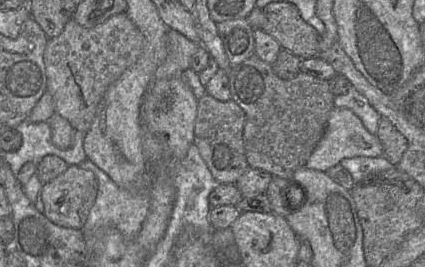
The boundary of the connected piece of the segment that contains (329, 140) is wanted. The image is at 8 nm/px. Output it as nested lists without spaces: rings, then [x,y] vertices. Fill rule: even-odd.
[[[334,107],[330,113],[325,133],[310,155],[305,167],[326,172],[343,159],[357,156],[383,156],[383,146],[378,137],[369,133],[362,121],[350,109]]]

